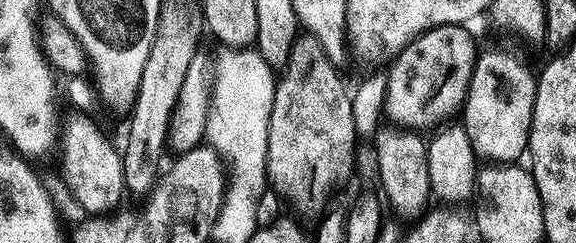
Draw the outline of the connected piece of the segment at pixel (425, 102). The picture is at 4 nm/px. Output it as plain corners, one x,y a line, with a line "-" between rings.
454,23
432,27
429,31
421,33
413,43
406,45
406,49
402,49
400,54
392,60
387,68
388,88
384,98
384,115
389,124
405,131
428,133
447,124
451,120
448,118
455,111
457,114
463,108
464,100
468,97
470,77
478,54
478,46
476,47
476,43
472,40
472,35
468,30
467,26

